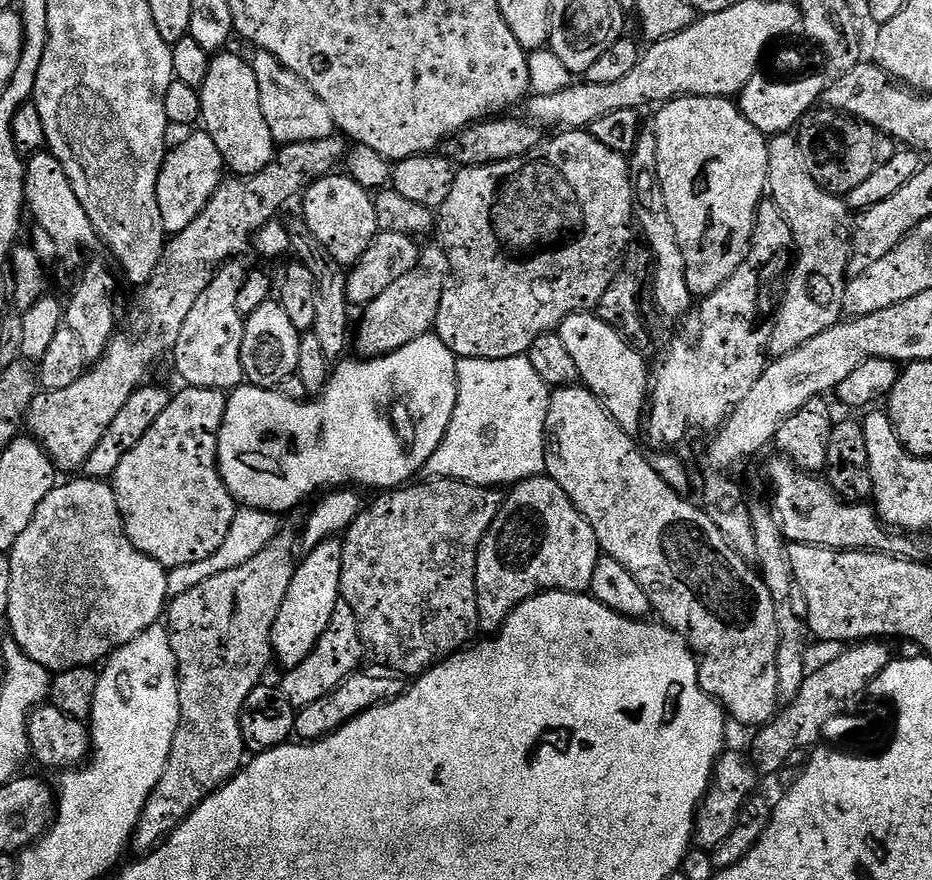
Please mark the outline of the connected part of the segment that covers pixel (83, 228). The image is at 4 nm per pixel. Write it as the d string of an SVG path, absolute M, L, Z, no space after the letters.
M41 150L29 155L24 173L24 203L27 211L32 212L35 223L54 242L61 246L69 244L72 248L92 248L96 244L96 228L84 209L78 193L72 189L68 176L64 173L64 164L56 156L51 156L48 150Z

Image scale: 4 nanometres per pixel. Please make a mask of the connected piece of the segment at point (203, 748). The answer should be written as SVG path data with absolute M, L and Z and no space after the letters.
M277 538L272 543L267 544L261 552L254 558L250 558L246 562L236 564L230 570L219 572L213 576L203 577L193 588L188 588L180 597L173 599L166 608L166 631L168 641L176 655L176 674L180 685L178 686L178 706L180 707L180 721L178 722L178 730L174 734L174 742L170 750L170 758L166 762L166 770L162 774L162 778L158 782L158 786L154 786L153 792L149 796L149 800L145 804L144 812L141 814L140 821L136 827L136 833L132 835L131 847L137 848L140 854L147 854L160 847L167 840L178 825L189 816L189 814L204 801L207 796L217 792L223 784L236 777L237 772L243 769L246 763L246 749L244 739L242 738L242 730L240 729L240 715L242 714L242 706L246 702L246 698L250 698L250 690L254 690L262 683L264 671L268 668L268 663L273 663L272 654L272 627L274 626L274 618L278 618L278 610L282 610L282 598L286 598L286 590L290 590L290 582L292 575L296 572L297 561L292 560L292 544L283 538Z

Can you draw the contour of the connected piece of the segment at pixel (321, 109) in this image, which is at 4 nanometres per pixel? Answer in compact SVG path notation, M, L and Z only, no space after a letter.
M257 51L250 63L258 82L258 94L261 95L262 114L269 123L270 132L277 145L294 142L310 142L318 138L333 135L334 125L330 110L326 110L326 102L314 94L314 90L298 74L294 74L286 66L280 64L269 52Z

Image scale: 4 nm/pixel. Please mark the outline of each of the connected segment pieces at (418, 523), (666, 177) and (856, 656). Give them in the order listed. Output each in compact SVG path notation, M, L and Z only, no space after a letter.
M439 478L425 479L425 484L409 483L395 490L385 491L372 505L365 507L343 537L344 561L342 562L342 578L340 579L340 595L354 610L354 618L358 618L360 640L364 643L364 651L376 664L389 668L392 672L401 672L407 678L424 675L429 668L439 664L473 643L474 637L480 632L480 615L478 614L478 594L476 593L476 563L480 543L484 535L500 513L504 504L505 493L496 488L482 488L479 484L467 484L465 480L442 480Z
M681 96L667 101L658 111L652 128L658 142L659 184L686 261L687 286L695 297L703 298L732 278L749 256L756 231L756 208L767 191L769 141L727 97Z
M879 639L857 643L844 650L840 658L827 663L822 670L806 676L797 696L787 701L783 711L757 731L760 733L752 744L752 752L750 751L750 759L755 764L757 773L776 772L799 748L811 749L821 743L826 722L830 722L832 716L841 715L847 709L844 707L855 696L867 693L874 678L878 678L878 674L886 670L888 663L893 660L894 652L884 644L887 643Z

